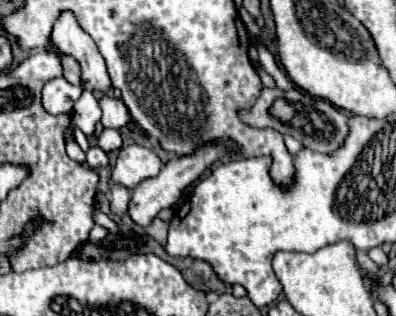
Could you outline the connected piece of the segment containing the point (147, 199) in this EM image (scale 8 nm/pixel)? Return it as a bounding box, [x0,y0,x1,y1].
[128,145,224,227]

